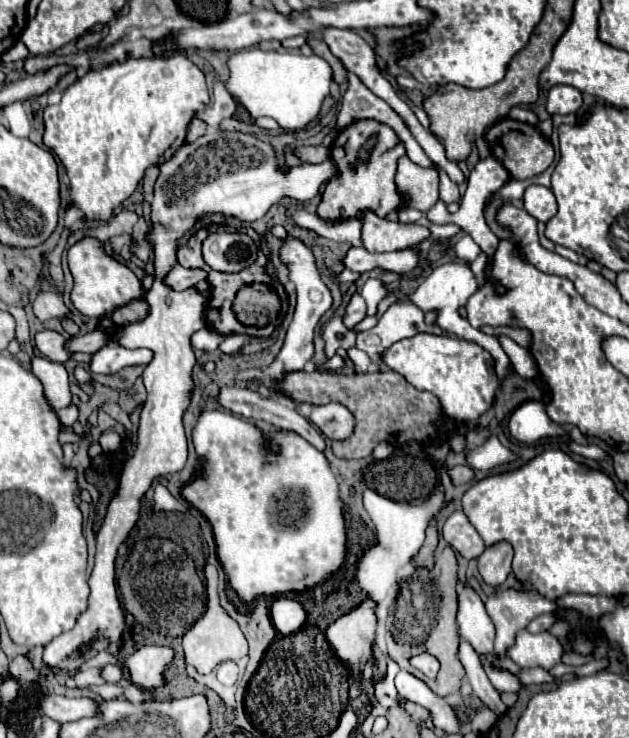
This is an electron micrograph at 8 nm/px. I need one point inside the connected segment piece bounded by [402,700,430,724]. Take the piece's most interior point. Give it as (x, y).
(416, 712)

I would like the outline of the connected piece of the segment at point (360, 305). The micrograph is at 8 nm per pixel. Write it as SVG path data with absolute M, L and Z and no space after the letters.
M354 292L350 302L346 304L346 310L344 310L344 318L342 318L344 326L348 330L352 330L352 326L356 322L360 322L364 316L366 316L366 302L364 302L364 298L358 292Z

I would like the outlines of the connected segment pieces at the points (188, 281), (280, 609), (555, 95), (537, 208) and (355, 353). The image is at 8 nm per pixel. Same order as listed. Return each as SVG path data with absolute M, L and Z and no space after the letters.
M176 264L170 274L166 276L166 284L174 290L184 290L186 286L192 286L192 284L198 284L200 280L204 280L208 274L200 268L184 268L180 264Z
M274 598L270 604L270 618L272 618L274 628L280 634L288 636L288 634L298 632L306 624L308 612L294 598Z
M558 84L548 92L546 108L550 114L576 114L582 106L582 92L574 86Z
M530 186L524 192L524 210L538 222L548 222L556 214L556 198L550 188Z
M348 348L348 358L354 362L354 366L360 370L360 372L366 372L368 366L370 366L370 358L366 352L358 350L358 348Z

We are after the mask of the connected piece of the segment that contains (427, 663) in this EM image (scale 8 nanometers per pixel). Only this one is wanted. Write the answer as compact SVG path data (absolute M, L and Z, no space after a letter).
M425 652L411 658L410 663L431 678L434 678L437 675L440 668L438 660Z

